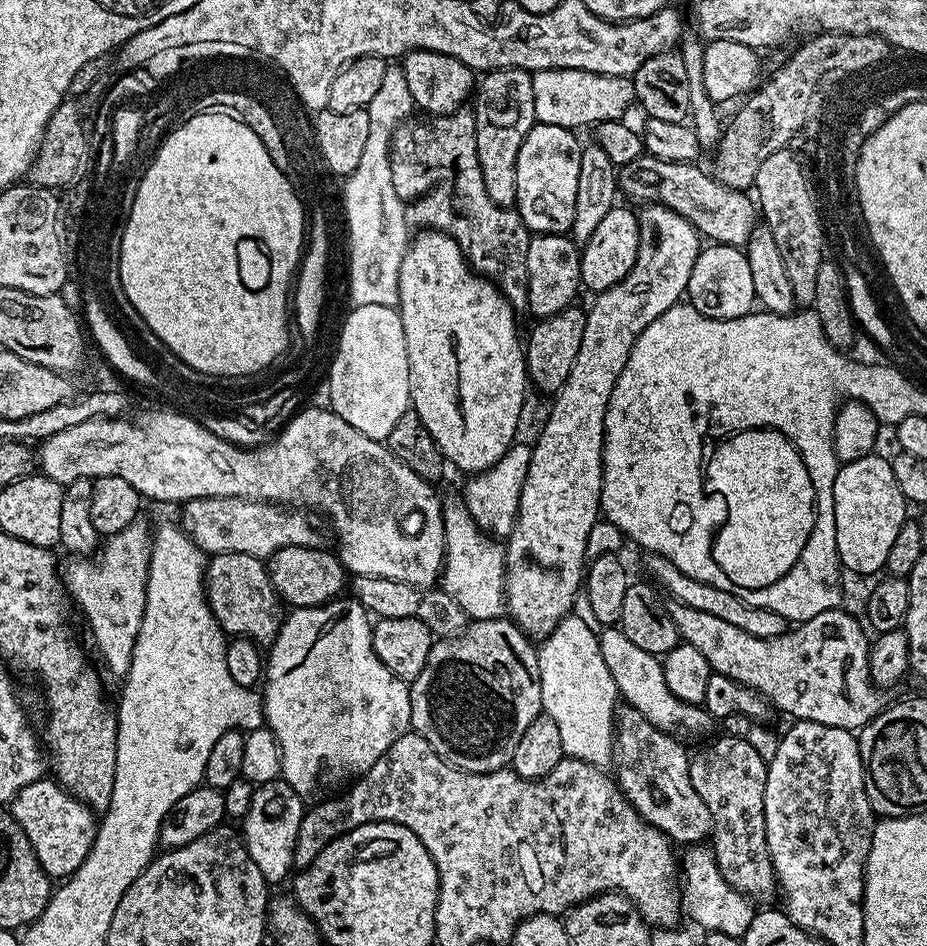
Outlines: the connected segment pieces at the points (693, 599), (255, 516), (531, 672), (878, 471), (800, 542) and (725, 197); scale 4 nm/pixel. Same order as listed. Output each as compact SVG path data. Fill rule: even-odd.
M648 554L643 557L648 572L666 592L673 595L672 598L679 604L690 606L690 610L702 610L706 614L714 614L714 618L722 618L722 622L730 622L738 626L738 630L746 630L746 634L754 634L754 638L774 638L787 632L790 621L769 608L750 606L744 601L743 595L735 591L727 592L718 590L718 586L710 586L710 582L702 582L698 578L690 578L690 574L682 574L674 562L670 562L665 556Z
M202 498L187 501L183 508L184 531L205 554L212 556L233 552L267 558L286 546L308 544L311 541L311 526L304 521L302 513L296 512L300 510L293 510L288 506L242 498Z
M511 619L498 620L473 620L465 627L464 631L456 636L445 636L437 639L430 650L430 658L426 658L426 666L422 666L422 674L418 674L416 680L411 681L410 714L412 722L411 731L417 732L448 764L461 768L463 772L497 772L500 768L508 768L514 758L514 750L518 750L518 741L522 734L526 734L530 722L542 714L542 682L540 681L540 657L537 649L532 648L533 641Z
M873 454L841 463L834 478L834 522L841 565L860 576L875 577L875 572L887 565L890 546L906 523L904 508L906 501L894 479L891 459Z
M747 428L744 432L734 432L728 439L719 441L713 448L716 449L713 450L712 457L709 460L707 457L706 460L706 484L717 497L720 495L724 499L725 512L724 525L721 528L719 525L714 532L712 557L714 562L718 562L718 566L722 566L722 574L730 578L733 589L768 588L774 582L778 582L778 578L782 578L790 570L790 566L794 566L794 562L798 562L798 554L802 554L802 546L806 546L816 521L816 491L806 470L806 462L802 462L799 450L781 432L775 432L772 428Z
M642 155L639 156L637 160L634 162L626 162L625 164L619 165L618 168L618 188L621 193L624 192L629 196L632 200L637 200L637 205L647 206L650 204L661 204L662 206L666 206L670 210L674 210L678 214L682 214L682 218L686 218L692 225L696 227L696 231L700 233L701 237L707 238L709 236L709 241L712 244L729 244L732 248L743 249L745 245L747 245L748 239L750 238L750 234L754 229L756 229L756 225L758 223L758 204L755 199L747 191L738 189L738 188L728 188L725 184L722 184L716 180L716 177L709 174L707 171L704 172L700 169L701 165L699 163L693 162L690 164L683 164L682 162L666 162L665 160L659 160L658 158L654 158L650 155Z

